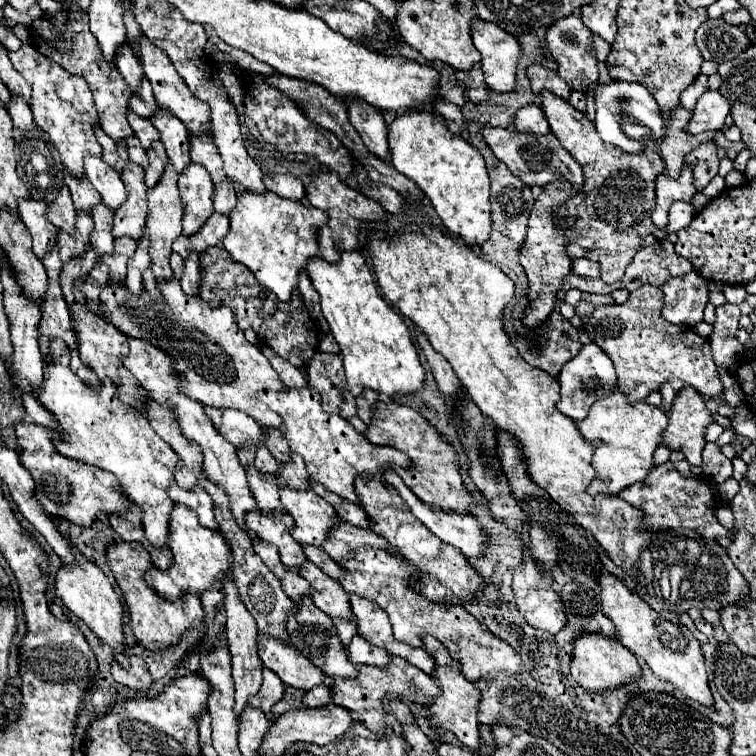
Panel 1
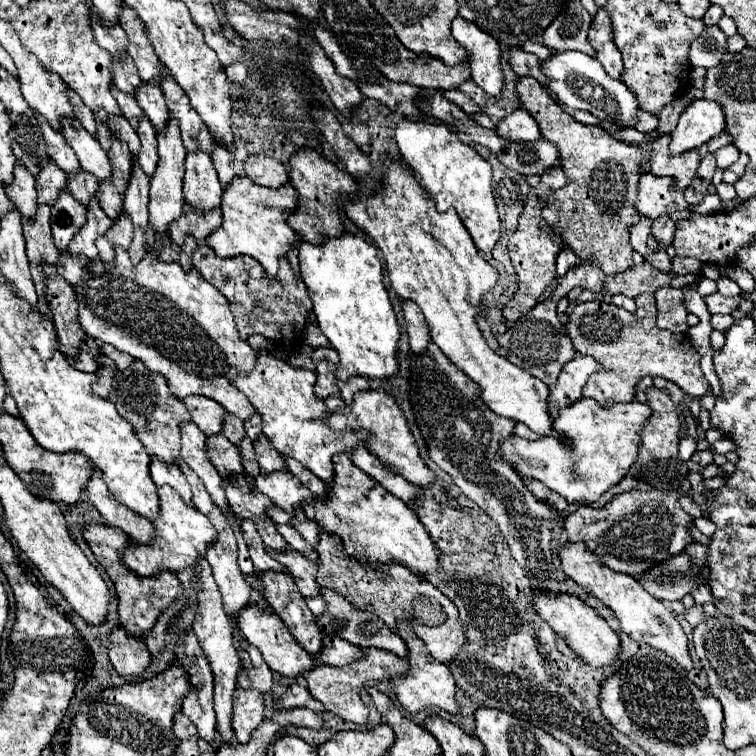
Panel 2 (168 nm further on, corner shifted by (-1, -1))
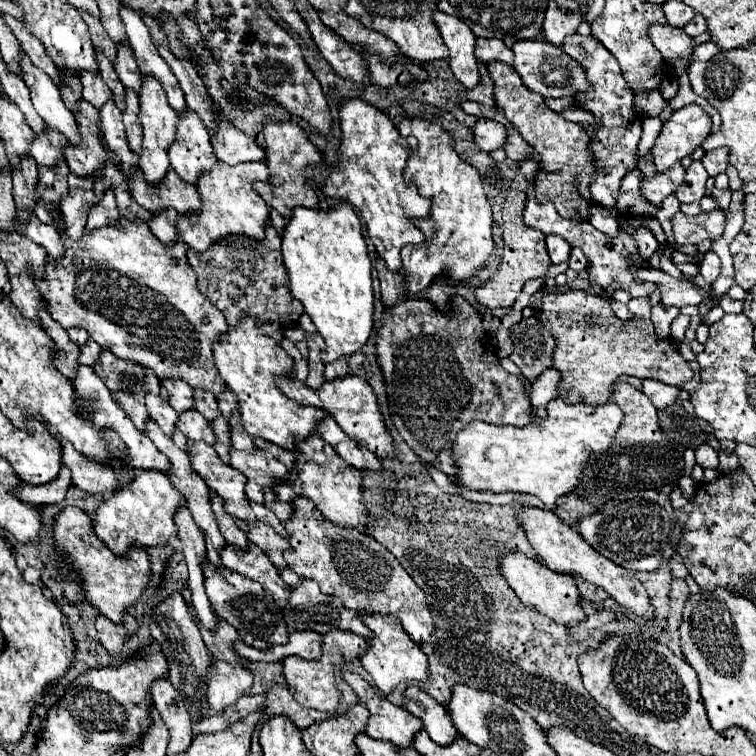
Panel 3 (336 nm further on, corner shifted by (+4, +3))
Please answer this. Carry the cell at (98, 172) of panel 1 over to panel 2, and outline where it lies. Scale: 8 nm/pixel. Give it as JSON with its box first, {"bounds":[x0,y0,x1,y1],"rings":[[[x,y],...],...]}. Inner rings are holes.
{"bounds":[62,120,112,182],"rings":[[[68,120],[62,126],[62,136],[68,140],[72,150],[76,152],[82,168],[96,176],[100,182],[110,180],[112,166],[108,160],[108,154],[102,150],[98,140],[84,130],[84,126],[76,120]]]}

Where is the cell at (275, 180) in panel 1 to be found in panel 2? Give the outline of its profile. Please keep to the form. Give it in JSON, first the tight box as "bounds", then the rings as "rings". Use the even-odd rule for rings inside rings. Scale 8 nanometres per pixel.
{"bounds":[246,156,290,188],"rings":[[[248,156],[246,176],[256,184],[268,188],[280,188],[284,184],[290,184],[288,170],[284,168],[284,164],[266,156]]]}

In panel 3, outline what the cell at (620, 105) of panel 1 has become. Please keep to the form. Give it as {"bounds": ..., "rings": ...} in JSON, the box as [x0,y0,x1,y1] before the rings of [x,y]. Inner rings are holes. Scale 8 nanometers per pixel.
{"bounds":[511,40,589,98],"rings":[[[519,40],[511,46],[511,50],[515,56],[513,70],[521,76],[523,86],[527,86],[531,92],[549,98],[561,98],[561,96],[573,98],[577,92],[583,92],[589,86],[581,64],[569,58],[561,48],[555,48],[555,44],[547,44],[545,40]]]}

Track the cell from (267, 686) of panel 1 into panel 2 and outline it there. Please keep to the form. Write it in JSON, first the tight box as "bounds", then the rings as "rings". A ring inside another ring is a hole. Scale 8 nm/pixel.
{"bounds":[238,640,272,694],"rings":[[[244,640],[244,644],[242,644],[246,650],[248,650],[248,654],[250,654],[250,660],[252,660],[252,670],[240,670],[238,672],[238,686],[240,688],[254,688],[254,690],[258,690],[258,692],[262,692],[262,694],[266,694],[266,692],[270,692],[272,690],[272,672],[270,672],[270,668],[266,666],[266,662],[262,660],[262,656],[260,656],[260,652],[252,646],[252,644],[248,644],[246,640]]]}

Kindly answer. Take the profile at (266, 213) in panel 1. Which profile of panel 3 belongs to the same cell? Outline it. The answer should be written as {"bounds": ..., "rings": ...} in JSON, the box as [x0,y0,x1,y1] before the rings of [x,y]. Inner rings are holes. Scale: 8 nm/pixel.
{"bounds":[179,162,269,252],"rings":[[[217,162],[211,172],[199,176],[197,192],[201,196],[199,212],[179,214],[179,238],[195,252],[205,252],[213,242],[227,234],[245,234],[257,240],[265,236],[265,224],[269,222],[269,206],[253,190],[255,180],[267,180],[269,170],[265,164],[235,164],[227,166]]]}

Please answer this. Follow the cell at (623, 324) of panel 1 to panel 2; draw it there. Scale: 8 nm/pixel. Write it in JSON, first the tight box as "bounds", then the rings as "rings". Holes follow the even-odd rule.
{"bounds":[566,292,710,408],"rings":[[[646,292],[638,296],[634,314],[598,300],[578,302],[570,314],[566,330],[578,352],[596,358],[604,366],[604,370],[592,374],[584,386],[584,396],[594,398],[604,408],[618,402],[632,402],[638,382],[646,376],[672,380],[692,398],[702,398],[710,392],[710,384],[700,370],[700,354],[692,346],[688,334],[674,334],[656,326],[654,294]]]}

